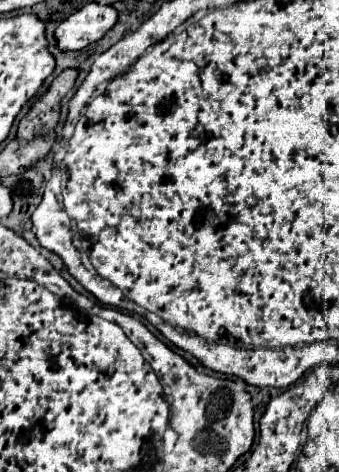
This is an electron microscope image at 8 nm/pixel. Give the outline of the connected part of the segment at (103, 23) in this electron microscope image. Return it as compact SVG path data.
M88 3L56 27L56 45L60 51L80 51L102 39L106 31L112 29L116 19L118 13L114 7Z

